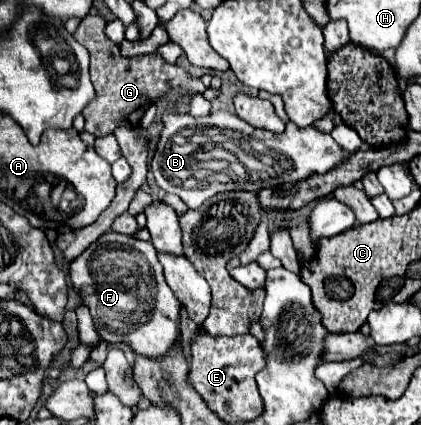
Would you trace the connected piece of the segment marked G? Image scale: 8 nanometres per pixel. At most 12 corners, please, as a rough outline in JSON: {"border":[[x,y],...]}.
{"border":[[86,16],[74,38],[90,52],[96,98],[86,132],[112,134],[170,86],[206,86],[158,52],[122,58],[106,22]]}

